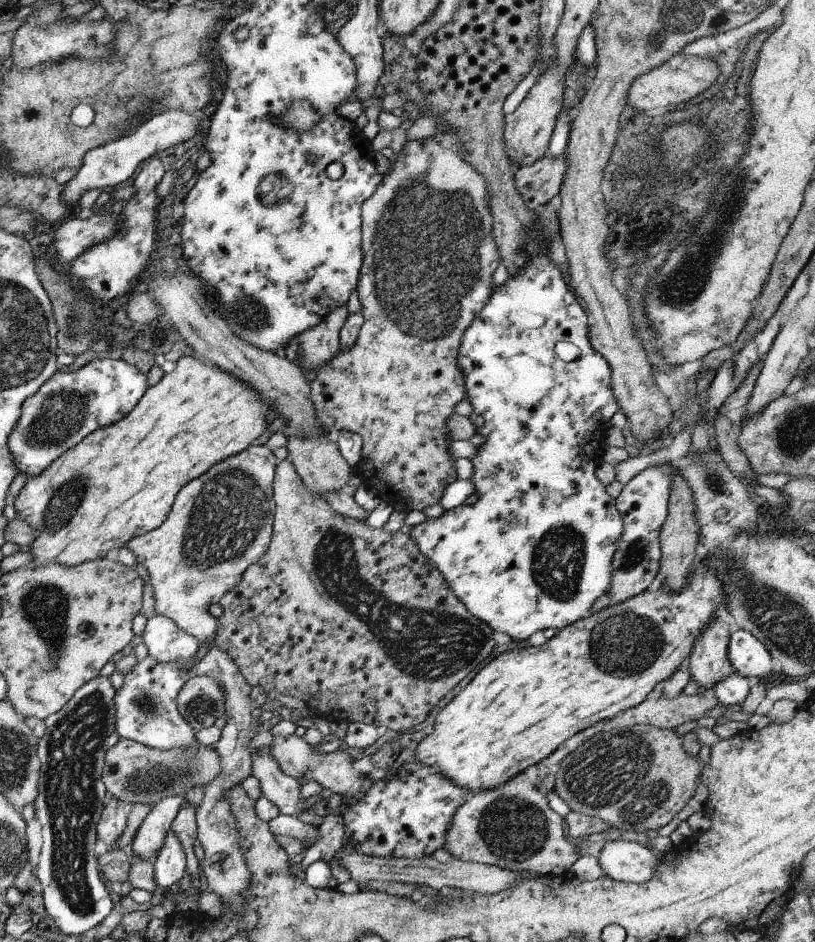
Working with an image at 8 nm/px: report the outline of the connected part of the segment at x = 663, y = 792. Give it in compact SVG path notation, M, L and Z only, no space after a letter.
M632 725L631 727L606 728L602 732L595 733L588 740L584 741L580 746L568 753L560 761L560 766L553 774L553 792L563 800L569 809L583 816L595 817L603 820L605 824L621 830L623 833L627 830L632 834L635 832L642 833L648 830L662 828L668 824L672 818L689 802L689 799L694 795L695 787L699 783L700 773L703 764L699 762L698 756L691 756L683 750L681 738L675 736L675 732L671 729L661 729L650 725Z

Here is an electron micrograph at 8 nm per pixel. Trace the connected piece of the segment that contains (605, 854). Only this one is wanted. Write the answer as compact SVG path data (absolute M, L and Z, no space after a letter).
M618 840L603 844L597 863L613 881L642 884L654 876L659 858L660 855L635 841Z

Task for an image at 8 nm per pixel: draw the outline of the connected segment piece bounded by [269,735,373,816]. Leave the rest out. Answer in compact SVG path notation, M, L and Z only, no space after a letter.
M294 735L287 736L287 738L279 738L269 745L271 748L271 756L277 762L277 766L281 768L281 772L291 778L303 780L303 784L313 780L321 786L326 788L333 794L341 796L341 805L338 809L330 814L339 814L341 810L349 808L351 804L355 804L357 800L363 798L363 794L371 788L373 782L367 778L366 773L357 772L353 768L353 760L344 751L334 750L332 753L321 754L319 748L313 748L313 745L307 744L301 737Z

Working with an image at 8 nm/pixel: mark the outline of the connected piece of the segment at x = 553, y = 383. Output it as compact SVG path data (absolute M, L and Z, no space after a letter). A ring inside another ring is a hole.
M547 206L544 207L540 214L535 214L535 224L527 228L531 238L539 240L539 244L541 244L541 240L545 240L543 252L529 256L517 276L508 276L504 284L493 285L493 292L491 292L489 300L479 310L479 314L471 320L471 324L463 330L459 350L457 350L457 368L463 374L465 400L473 409L467 418L470 418L471 424L475 426L475 434L486 439L483 444L477 446L477 454L469 459L473 464L469 481L473 483L473 494L476 495L476 500L473 504L461 504L448 509L437 518L427 518L409 531L409 538L416 542L419 552L437 568L445 582L451 587L453 594L459 598L461 604L465 605L467 612L487 624L492 631L507 634L511 640L527 640L528 636L537 630L565 628L582 616L587 616L587 610L591 608L591 604L597 598L603 597L607 588L611 586L611 560L613 560L613 552L615 552L617 542L621 540L621 532L623 532L623 522L615 510L614 498L607 495L605 487L595 476L597 460L599 460L599 454L595 448L605 448L605 432L609 427L610 418L618 409L610 385L610 368L607 361L593 350L587 336L590 319L575 300L573 292L567 289L559 270L559 264L551 260L551 238L561 238L561 236L559 235L559 224L557 224L557 231L553 234L548 231L546 224L555 224L558 216L546 208ZM556 341L573 344L579 350L577 358L573 358L571 362L563 362L555 354Z

